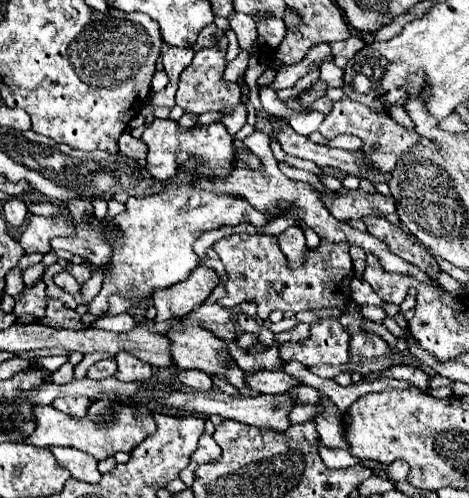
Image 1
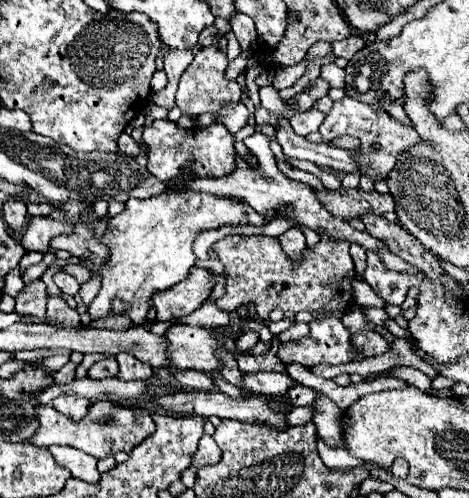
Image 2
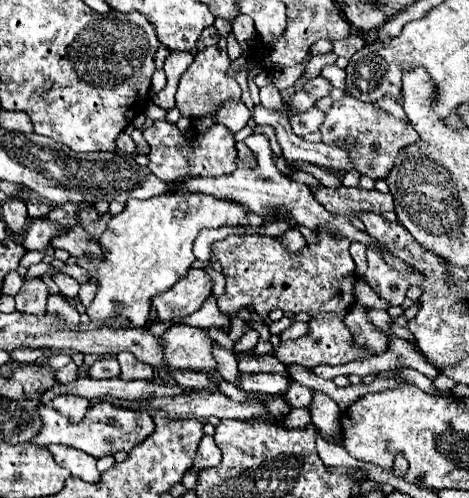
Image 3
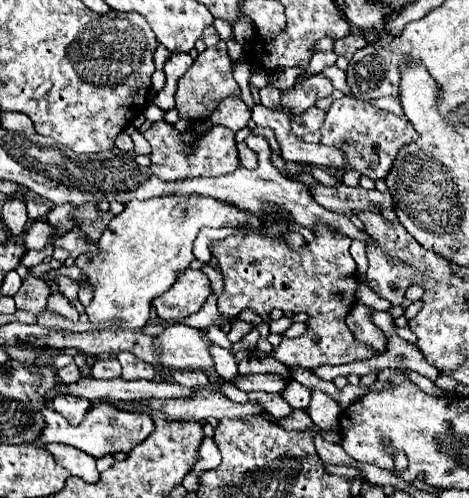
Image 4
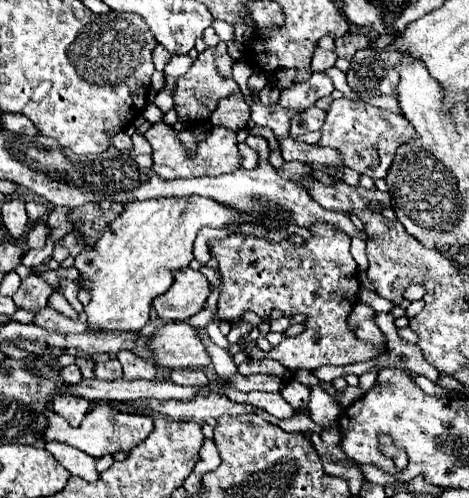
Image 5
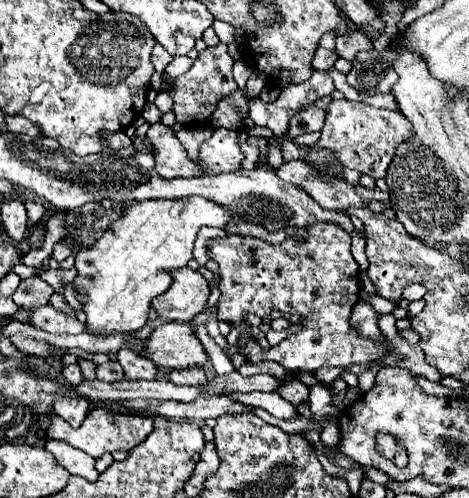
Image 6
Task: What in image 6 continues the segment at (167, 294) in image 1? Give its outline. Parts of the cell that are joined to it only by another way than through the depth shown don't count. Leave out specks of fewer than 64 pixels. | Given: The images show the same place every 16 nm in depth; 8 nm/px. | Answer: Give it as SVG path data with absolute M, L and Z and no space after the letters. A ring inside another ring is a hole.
M192 268L172 272L172 286L162 296L152 300L154 310L164 322L190 322L198 312L206 308L210 296L208 280Z

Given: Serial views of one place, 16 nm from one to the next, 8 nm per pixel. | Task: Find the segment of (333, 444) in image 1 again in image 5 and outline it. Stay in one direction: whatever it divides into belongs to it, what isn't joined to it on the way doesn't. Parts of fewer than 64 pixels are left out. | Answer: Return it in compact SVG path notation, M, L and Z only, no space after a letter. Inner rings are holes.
M312 388L310 392L310 404L308 404L308 410L310 410L310 418L322 428L322 430L328 430L328 428L334 428L338 424L338 404L336 400L326 394L324 390L320 388Z

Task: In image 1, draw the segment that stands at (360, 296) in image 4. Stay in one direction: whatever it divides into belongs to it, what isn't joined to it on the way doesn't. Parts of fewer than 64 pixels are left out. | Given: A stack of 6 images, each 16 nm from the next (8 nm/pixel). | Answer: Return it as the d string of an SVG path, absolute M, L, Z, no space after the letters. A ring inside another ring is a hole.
M354 278L350 282L350 290L352 292L352 300L358 302L358 306L364 306L364 304L374 304L374 306L382 306L382 298L376 296L376 292L372 290L372 286L362 280L362 278Z

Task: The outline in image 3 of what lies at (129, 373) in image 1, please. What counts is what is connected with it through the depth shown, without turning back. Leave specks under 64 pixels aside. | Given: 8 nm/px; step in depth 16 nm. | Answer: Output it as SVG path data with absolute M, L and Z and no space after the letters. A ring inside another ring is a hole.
M120 352L116 358L120 362L118 378L122 378L122 380L150 380L154 376L154 368L150 364L140 362L130 352Z

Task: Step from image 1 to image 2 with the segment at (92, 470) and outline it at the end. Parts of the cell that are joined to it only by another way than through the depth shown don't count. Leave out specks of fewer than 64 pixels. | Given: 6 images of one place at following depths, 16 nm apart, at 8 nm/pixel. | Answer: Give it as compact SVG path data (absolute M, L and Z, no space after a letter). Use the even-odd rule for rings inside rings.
M52 446L48 448L52 452L52 456L56 458L56 462L64 468L70 470L70 474L78 480L84 482L98 482L100 480L100 472L96 470L96 458L88 456L86 452L80 452L76 448L68 448L68 446Z

